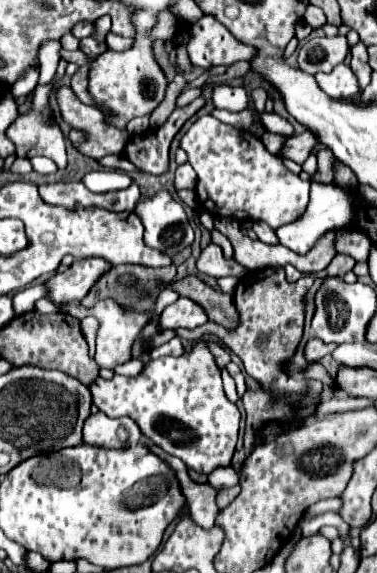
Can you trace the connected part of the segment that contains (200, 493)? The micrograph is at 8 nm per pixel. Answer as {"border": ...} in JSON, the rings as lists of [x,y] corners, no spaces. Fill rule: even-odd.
{"border":[[[151,444],[151,450],[157,454],[157,456],[163,456],[171,466],[173,470],[177,472],[177,478],[183,486],[183,494],[187,498],[187,508],[189,508],[189,514],[191,514],[191,520],[201,526],[201,528],[213,528],[215,524],[215,518],[219,514],[217,510],[217,504],[215,504],[215,494],[217,490],[211,486],[211,484],[197,484],[189,478],[187,474],[187,466],[179,460],[179,458],[173,458],[173,456],[165,456],[163,450],[157,446]]]}

